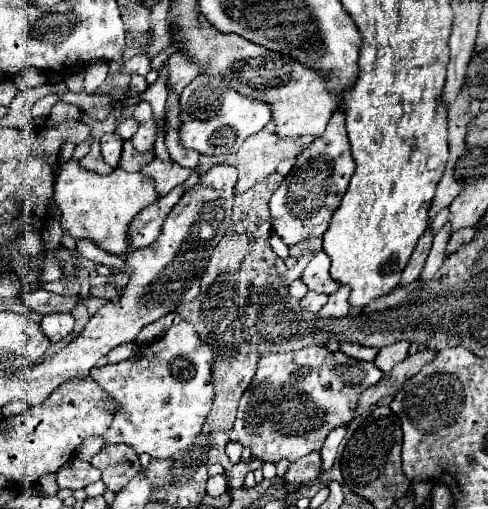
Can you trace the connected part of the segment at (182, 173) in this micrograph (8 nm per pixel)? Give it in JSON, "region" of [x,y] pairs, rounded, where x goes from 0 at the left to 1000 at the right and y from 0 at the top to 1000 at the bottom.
{"region":[[[314,310],[314,318],[297,322],[297,326],[289,330],[289,338],[293,338],[297,346],[309,346],[309,350],[318,354],[318,369],[322,369],[326,385],[338,385],[338,381],[350,377],[359,365],[375,361],[375,358],[387,350],[387,342],[391,342],[387,330],[375,330],[375,326],[367,326],[363,318],[355,318],[355,314],[334,318],[334,314],[326,314],[326,310]]]}

